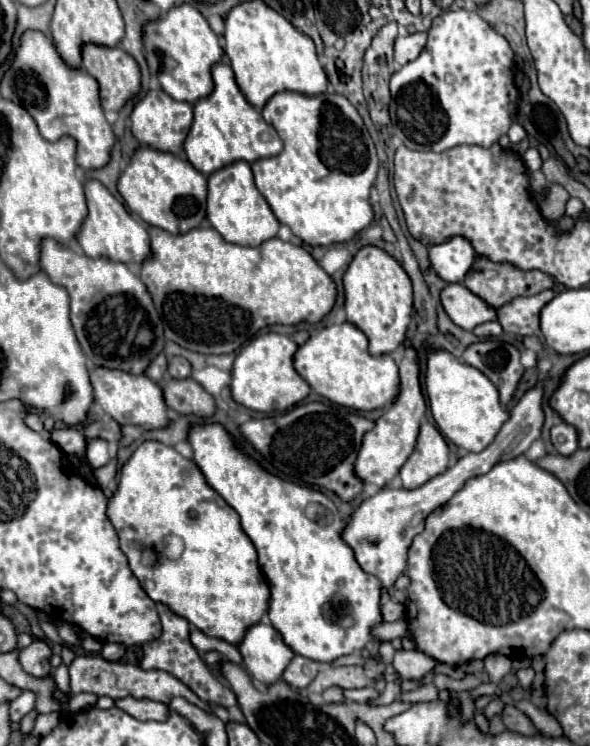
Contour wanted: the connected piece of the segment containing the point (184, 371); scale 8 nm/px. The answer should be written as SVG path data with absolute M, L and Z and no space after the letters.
M171 357L169 359L169 375L173 379L187 379L191 375L191 363L185 357Z

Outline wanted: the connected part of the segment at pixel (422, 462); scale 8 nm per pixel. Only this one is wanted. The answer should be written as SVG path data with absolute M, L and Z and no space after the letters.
M423 423L415 451L409 455L409 459L399 471L403 487L407 489L419 487L433 479L435 475L441 475L447 469L447 465L449 465L449 447L443 435L431 423Z

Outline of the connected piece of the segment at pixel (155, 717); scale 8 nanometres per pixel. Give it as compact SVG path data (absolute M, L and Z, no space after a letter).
M127 697L127 699L115 701L115 705L139 721L165 721L169 717L169 707L161 701Z

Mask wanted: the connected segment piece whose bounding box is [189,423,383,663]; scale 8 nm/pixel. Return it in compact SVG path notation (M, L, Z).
M219 423L193 427L189 433L189 443L195 451L193 461L203 471L207 483L239 513L241 527L259 553L259 565L271 589L269 619L281 633L285 645L293 653L307 659L331 663L343 655L361 651L369 641L373 641L371 629L383 621L381 583L375 575L369 575L359 567L353 549L341 539L347 521L339 515L333 501L321 491L299 487L263 471L233 445L233 439Z

